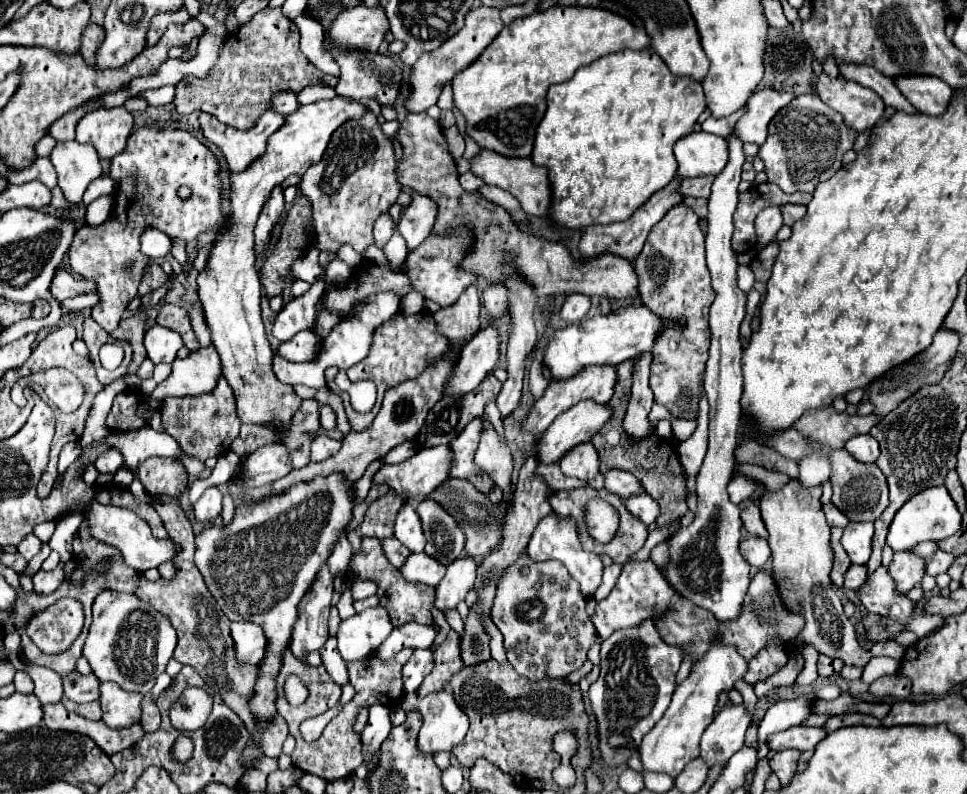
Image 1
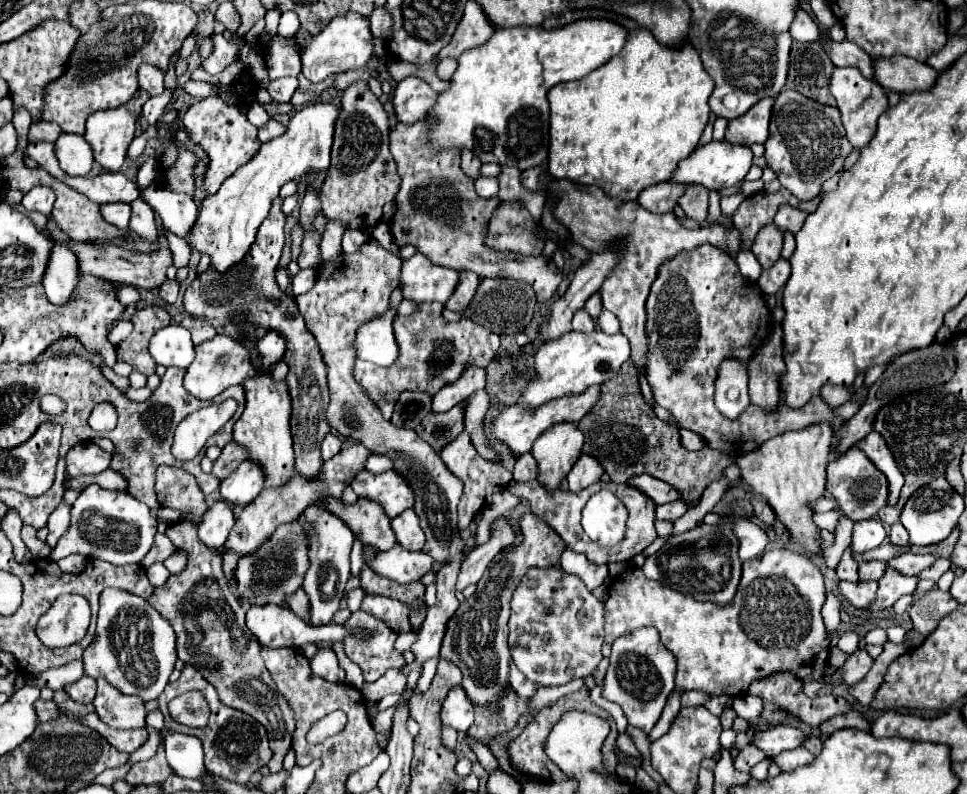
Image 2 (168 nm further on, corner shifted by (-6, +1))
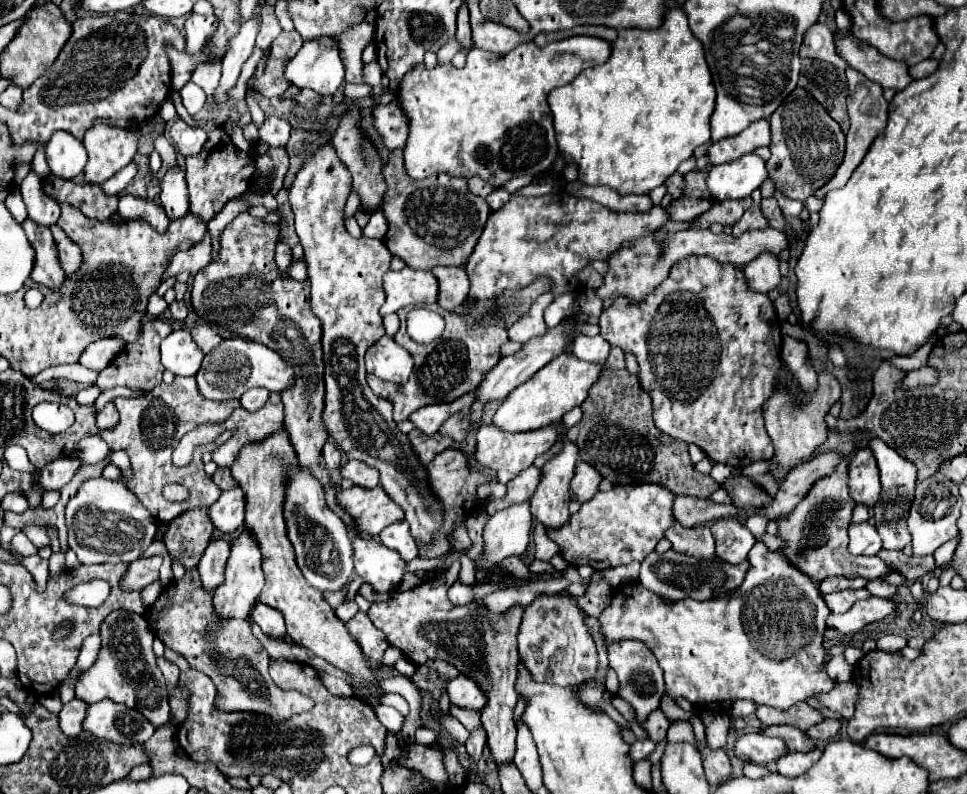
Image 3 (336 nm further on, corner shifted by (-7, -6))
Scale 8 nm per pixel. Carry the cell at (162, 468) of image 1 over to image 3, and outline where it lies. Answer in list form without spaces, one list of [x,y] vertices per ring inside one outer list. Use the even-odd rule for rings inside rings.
[[[187,511],[169,523],[165,535],[165,547],[171,555],[171,561],[179,561],[187,571],[195,569],[205,547],[213,537],[213,525],[209,523],[205,511]]]

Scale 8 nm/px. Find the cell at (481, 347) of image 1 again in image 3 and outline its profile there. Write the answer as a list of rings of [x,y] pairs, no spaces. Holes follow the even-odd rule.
[[[473,391],[469,395],[465,395],[465,399],[455,399],[453,403],[439,403],[433,407],[421,407],[419,411],[413,411],[409,415],[409,421],[423,435],[433,435],[439,431],[439,427],[445,419],[449,419],[453,413],[461,411],[461,407],[469,407],[469,399],[473,399]]]

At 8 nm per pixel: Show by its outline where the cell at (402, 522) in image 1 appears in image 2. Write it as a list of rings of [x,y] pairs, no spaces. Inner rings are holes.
[[[404,510],[400,516],[392,518],[392,530],[396,532],[396,540],[406,550],[422,550],[426,536],[420,528],[418,516],[414,510]]]

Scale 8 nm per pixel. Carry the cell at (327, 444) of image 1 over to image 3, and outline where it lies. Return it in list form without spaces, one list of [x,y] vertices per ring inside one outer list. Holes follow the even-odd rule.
[[[327,441],[323,447],[323,459],[325,459],[325,465],[329,471],[341,467],[341,451],[331,441]]]

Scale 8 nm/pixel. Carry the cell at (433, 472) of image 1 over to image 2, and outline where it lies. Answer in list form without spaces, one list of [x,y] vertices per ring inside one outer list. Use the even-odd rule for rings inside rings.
[[[362,470],[352,480],[352,490],[358,496],[366,496],[382,504],[384,512],[390,518],[398,516],[408,508],[414,508],[414,492],[400,472],[372,474],[368,470]]]

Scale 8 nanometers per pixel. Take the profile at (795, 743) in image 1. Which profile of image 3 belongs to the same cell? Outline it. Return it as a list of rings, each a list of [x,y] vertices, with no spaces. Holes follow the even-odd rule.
[[[745,733],[737,739],[733,753],[743,761],[769,765],[787,753],[787,745],[781,739],[765,737],[761,733]]]

